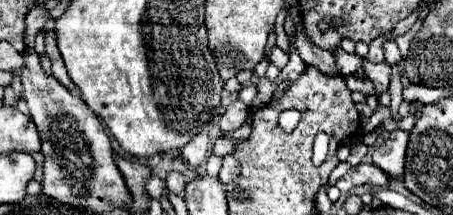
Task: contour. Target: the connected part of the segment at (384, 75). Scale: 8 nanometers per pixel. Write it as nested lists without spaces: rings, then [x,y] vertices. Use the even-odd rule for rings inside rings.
[[[362,58],[362,68],[364,68],[368,80],[374,84],[374,90],[378,94],[388,90],[388,84],[390,84],[390,64],[386,64],[386,62],[374,64],[368,58]]]

